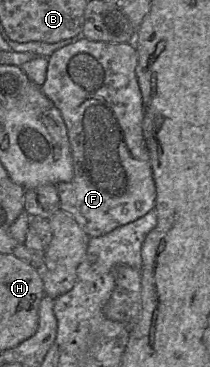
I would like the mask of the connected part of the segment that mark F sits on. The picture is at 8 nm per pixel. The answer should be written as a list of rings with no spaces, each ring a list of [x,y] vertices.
[[[86,38],[63,46],[54,51],[48,58],[46,79],[41,88],[43,93],[61,112],[68,133],[73,164],[72,180],[56,185],[56,190],[60,199],[60,209],[72,216],[89,237],[101,236],[109,233],[120,226],[141,218],[155,208],[156,190],[149,153],[142,132],[143,105],[136,76],[136,66],[137,51],[133,43],[107,43],[92,41]]]

